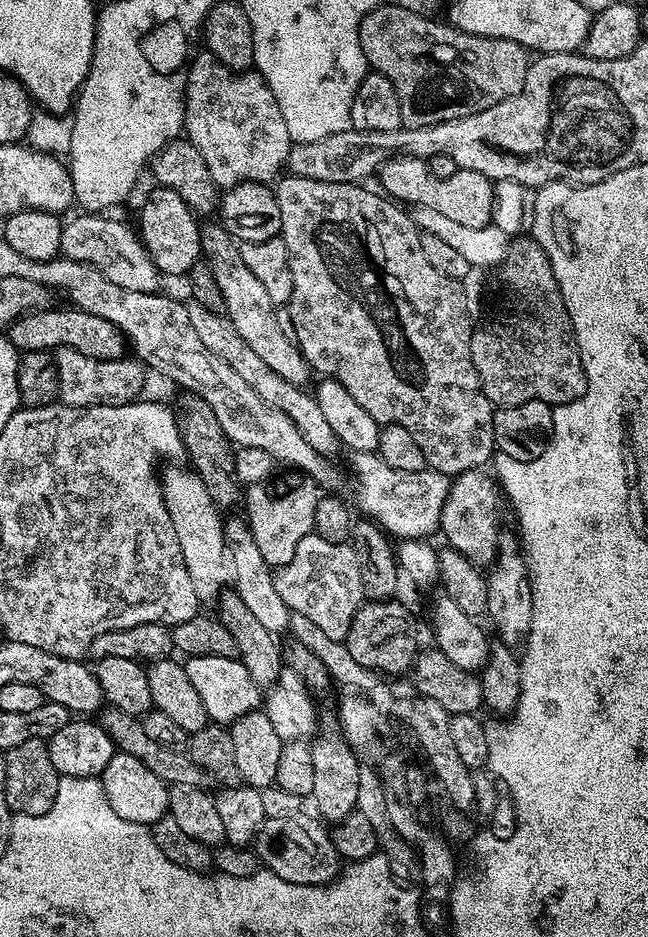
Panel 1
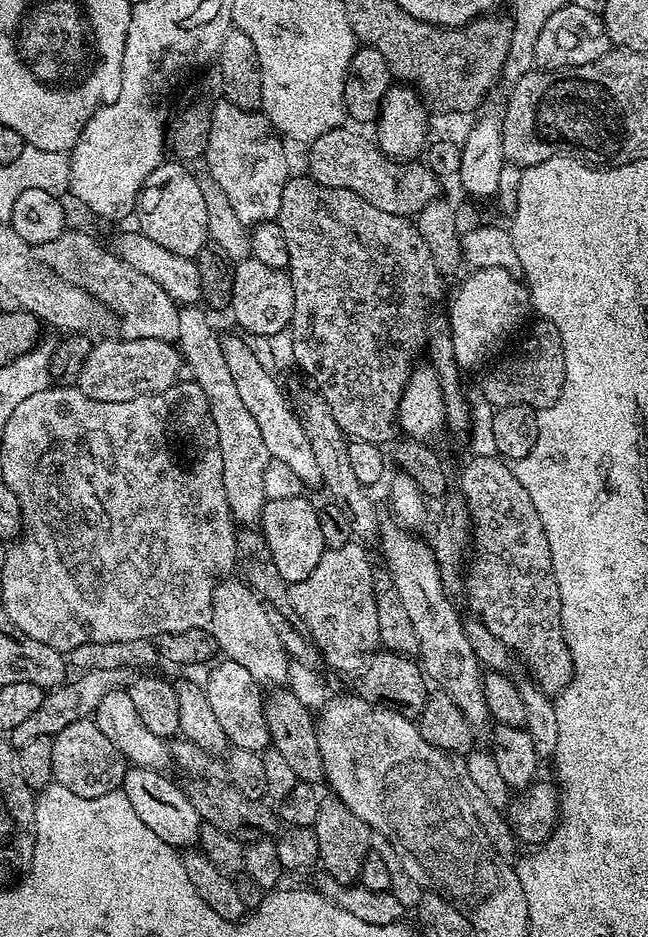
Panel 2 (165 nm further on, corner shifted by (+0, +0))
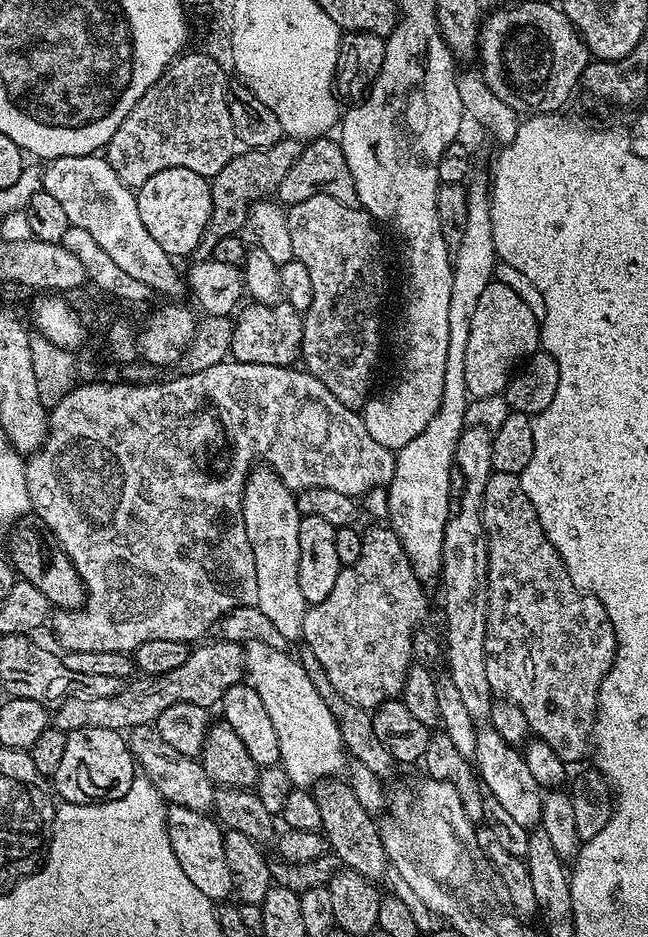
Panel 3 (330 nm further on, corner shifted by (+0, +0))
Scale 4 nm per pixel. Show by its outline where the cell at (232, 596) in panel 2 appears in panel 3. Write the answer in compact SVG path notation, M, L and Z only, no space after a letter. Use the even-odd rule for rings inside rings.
M249 640L244 644L244 666L247 683L258 690L258 698L266 706L270 714L270 722L274 722L274 731L278 733L278 750L280 751L279 767L286 770L293 788L311 789L322 780L339 777L345 771L346 751L338 722L330 712L318 690L314 688L310 677L295 655L287 656L284 648L266 646L266 642Z

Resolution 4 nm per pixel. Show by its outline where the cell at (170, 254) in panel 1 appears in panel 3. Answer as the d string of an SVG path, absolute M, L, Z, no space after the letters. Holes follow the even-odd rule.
M162 170L154 174L154 178L146 178L146 182L136 192L138 202L138 214L142 217L142 222L146 225L146 230L150 230L150 235L157 240L158 246L166 250L166 254L173 258L180 256L191 257L200 244L202 234L206 230L206 222L210 218L212 209L212 186L205 177L194 174L194 170Z

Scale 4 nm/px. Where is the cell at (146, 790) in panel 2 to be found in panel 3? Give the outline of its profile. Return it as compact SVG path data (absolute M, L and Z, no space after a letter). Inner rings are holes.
M174 804L168 808L168 833L174 858L178 858L178 866L182 866L186 878L190 878L194 887L202 890L208 900L227 901L233 895L234 881L230 866L226 863L226 849L222 847L225 829L211 815Z

